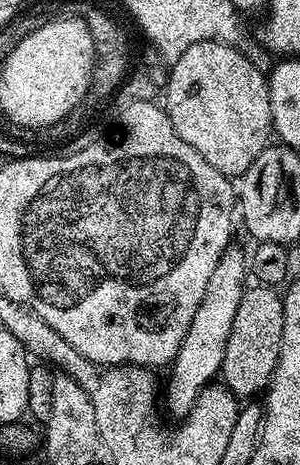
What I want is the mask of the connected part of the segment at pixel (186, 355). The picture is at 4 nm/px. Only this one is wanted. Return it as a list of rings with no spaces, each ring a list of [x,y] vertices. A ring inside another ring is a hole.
[[[233,244],[222,254],[218,268],[214,268],[214,276],[210,276],[210,284],[206,284],[206,296],[202,296],[202,304],[198,304],[198,312],[194,312],[194,320],[190,320],[180,351],[170,363],[172,375],[168,378],[168,410],[172,414],[187,416],[198,396],[217,381],[224,369],[226,340],[230,340],[230,328],[234,328],[234,316],[238,312],[238,304],[242,304],[246,289],[244,281],[250,278],[249,255],[245,251],[243,254],[238,246]]]

